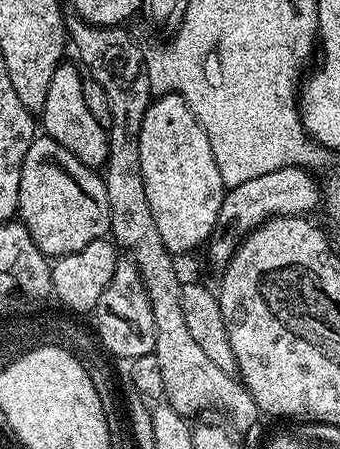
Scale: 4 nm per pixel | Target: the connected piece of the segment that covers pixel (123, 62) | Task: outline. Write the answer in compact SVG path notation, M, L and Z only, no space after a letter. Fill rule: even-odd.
M77 16L66 18L66 33L72 50L78 53L77 61L85 67L89 77L102 85L108 96L112 124L108 128L110 143L102 179L108 188L110 234L125 253L126 250L130 253L127 254L129 261L140 272L152 304L156 324L153 354L160 360L160 372L164 375L165 401L176 408L176 412L187 416L195 416L201 410L219 410L230 417L229 425L235 431L250 430L254 421L260 418L259 408L241 381L216 368L192 338L181 308L184 282L178 279L175 255L170 253L164 240L160 240L148 195L144 193L144 172L140 172L140 128L144 125L144 112L148 112L152 101L152 91L143 47L138 47L133 36L122 26L93 26Z

